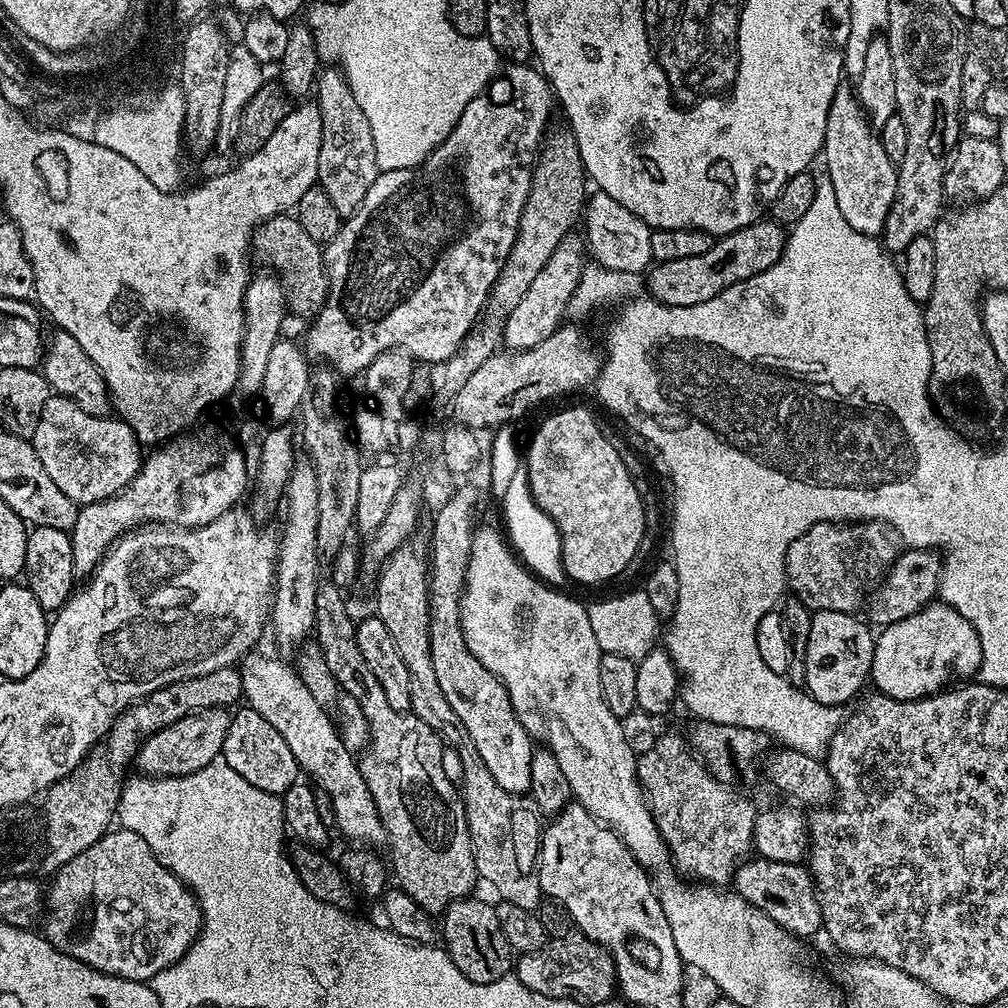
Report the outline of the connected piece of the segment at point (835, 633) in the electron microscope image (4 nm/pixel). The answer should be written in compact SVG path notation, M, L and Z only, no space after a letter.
M834 610L811 613L803 687L818 702L843 706L847 700L855 701L861 695L860 687L869 683L876 641L874 632L871 632L873 629L863 619L860 621L860 618L850 612Z

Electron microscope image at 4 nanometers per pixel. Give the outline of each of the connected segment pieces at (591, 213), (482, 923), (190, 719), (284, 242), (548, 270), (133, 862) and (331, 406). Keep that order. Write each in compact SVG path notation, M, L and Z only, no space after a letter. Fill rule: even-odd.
M596 190L587 197L582 215L582 228L583 226L587 247L589 249L592 247L591 259L593 256L596 259L593 261L599 267L640 274L653 263L650 250L653 229L649 228L646 222L642 222L642 218L638 218L638 214L630 214L630 210L626 210L626 206L622 206L622 202L614 202L614 198L610 198L610 194Z
M472 899L456 900L449 908L444 909L442 944L447 948L454 966L458 966L458 970L462 970L462 974L466 974L470 982L489 984L513 971L514 953L506 942L506 934L502 934L502 926L498 926L495 907L484 900Z
M203 708L202 711L190 714L186 718L178 718L178 722L158 730L141 743L134 761L135 767L143 775L157 778L194 774L210 766L210 762L221 759L226 730L230 730L231 721L232 716L226 708Z
M281 214L272 216L259 224L252 234L251 247L265 260L267 267L275 271L284 288L284 297L288 300L288 311L294 317L315 318L324 309L328 297L328 269L324 266L324 253L306 230L302 230L295 215Z
M569 234L561 245L548 258L536 279L527 290L524 299L513 309L503 328L502 342L509 351L532 349L539 342L545 341L550 334L556 332L561 325L564 312L569 309L568 304L581 280L581 274L586 267L586 254L581 237ZM580 239L580 240L579 240ZM584 251L584 254L582 252Z
M120 826L115 830L109 830L102 838L98 838L98 842L94 842L92 846L82 850L76 858L70 858L70 862L66 862L66 866L59 868L51 877L51 880L52 885L47 885L46 888L46 911L42 916L42 925L44 924L42 935L55 948L62 950L62 954L70 954L70 958L78 958L78 962L82 962L99 972L105 972L111 976L126 978L127 980L150 982L162 970L166 970L171 964L181 960L186 954L186 950L190 950L190 946L196 941L200 933L202 921L200 918L200 903L196 901L196 896L169 868L162 866L162 862L158 862L154 850L150 850L150 846L146 846L146 838L134 834L134 830L129 828Z
M320 366L309 377L308 393L303 396L303 402L298 409L298 417L302 420L302 434L300 430L300 442L308 454L307 459L315 471L315 480L318 482L318 530L316 541L322 554L336 554L345 547L345 538L355 523L358 492L360 491L360 476L364 462L360 460L361 451L353 437L348 436L345 424L337 418L335 402L338 396L339 375L329 367Z

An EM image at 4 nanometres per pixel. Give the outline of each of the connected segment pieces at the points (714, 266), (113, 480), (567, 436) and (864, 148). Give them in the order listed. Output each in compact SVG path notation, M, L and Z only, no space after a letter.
M762 218L742 230L719 237L704 254L653 265L648 278L649 295L670 306L694 306L708 302L730 286L768 270L780 260L786 240L783 225L770 218Z
M55 394L42 409L42 418L38 418L38 426L30 443L42 461L46 474L50 474L54 486L58 486L58 490L62 490L62 494L66 494L66 498L70 498L77 506L118 495L136 477L142 463L142 445L128 423L111 415L95 416L84 410L78 402Z
M564 408L561 412L556 412L553 416L548 416L536 428L536 433L532 436L532 441L528 444L528 474L529 488L532 491L534 502L547 514L558 528L561 536L561 556L564 563L564 570L569 581L577 580L580 584L604 584L607 580L612 580L615 576L620 576L628 568L628 563L636 556L636 551L640 548L640 543L644 540L644 504L645 497L640 496L634 488L630 473L626 470L626 462L622 462L620 448L612 445L604 437L602 429L596 425L596 420L584 408Z
M841 82L836 88L834 102L826 118L826 134L822 149L822 161L828 167L826 178L834 186L838 210L842 218L859 233L879 237L885 226L886 214L897 193L897 165L886 158L877 129L868 123L868 116L856 97L851 83Z

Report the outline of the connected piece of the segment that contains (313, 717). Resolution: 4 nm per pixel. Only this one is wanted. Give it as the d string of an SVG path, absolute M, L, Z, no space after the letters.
M256 655L245 656L238 665L244 687L243 699L246 701L247 707L262 714L262 718L266 718L266 722L270 722L270 726L274 726L274 730L278 730L278 734L282 734L282 738L286 738L286 746L290 746L290 754L294 754L301 769L307 775L309 772L313 776L311 779L314 781L315 787L329 796L330 802L333 803L333 812L336 815L335 827L340 828L341 834L349 836L352 842L363 842L368 846L376 846L372 844L383 845L386 837L380 815L374 806L374 798L362 778L357 757L350 750L346 750L337 725L332 725L331 718L324 713L327 712L325 705L314 702L314 694L310 694L310 690L306 690L299 675L291 667L288 669L282 661L275 660L272 656Z

